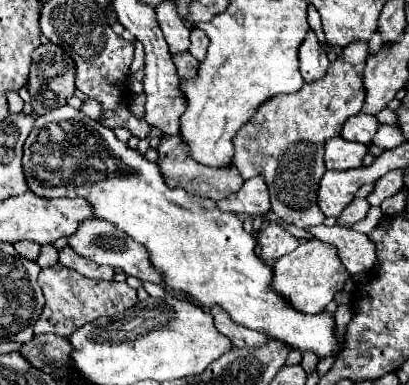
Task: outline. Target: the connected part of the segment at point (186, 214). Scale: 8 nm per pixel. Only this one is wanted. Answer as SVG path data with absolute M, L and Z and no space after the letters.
M69 105L49 111L37 117L31 135L23 147L23 173L31 193L43 199L55 197L81 197L93 207L97 219L109 221L119 231L127 233L133 241L141 243L151 259L151 265L163 277L163 283L173 291L185 295L191 303L211 309L219 305L235 323L269 335L283 345L297 349L301 353L311 351L319 359L337 357L345 347L345 337L337 335L335 315L321 311L317 315L307 315L297 311L281 293L273 287L273 269L263 263L255 253L255 237L243 229L243 221L233 211L221 211L213 199L185 191L183 187L169 187L157 163L145 159L137 149L119 141L113 129L89 119L83 111Z

